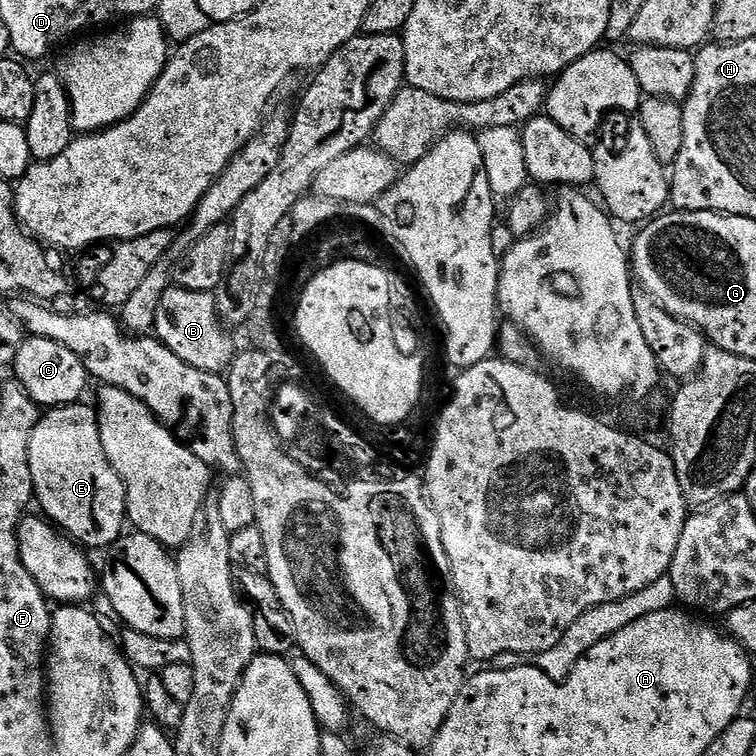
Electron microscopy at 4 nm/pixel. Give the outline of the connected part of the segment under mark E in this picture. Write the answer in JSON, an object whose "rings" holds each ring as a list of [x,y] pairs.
{"rings":[[[84,403],[64,404],[60,408],[47,409],[41,415],[38,426],[34,426],[34,434],[30,434],[30,478],[35,503],[40,503],[39,511],[57,529],[63,530],[85,549],[104,550],[125,535],[128,503],[122,478],[114,470],[114,466],[110,466],[106,450],[102,450],[102,434],[96,421],[97,409]]]}

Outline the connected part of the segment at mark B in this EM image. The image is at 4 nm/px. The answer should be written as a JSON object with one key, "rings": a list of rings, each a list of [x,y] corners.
{"rings":[[[170,286],[166,294],[162,294],[162,302],[158,302],[155,339],[160,340],[174,354],[178,354],[182,362],[198,370],[224,374],[233,367],[235,360],[232,359],[236,356],[236,348],[227,331],[229,329],[218,314],[216,297],[211,292],[195,292]]]}

